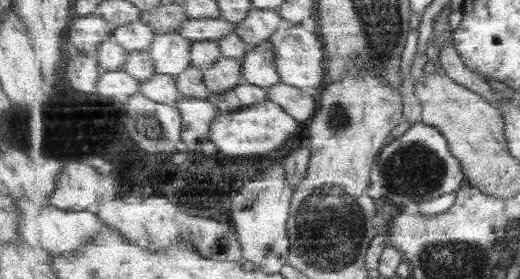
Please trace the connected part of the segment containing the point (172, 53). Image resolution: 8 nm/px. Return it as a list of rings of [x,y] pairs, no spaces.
[[[156,35],[151,50],[157,73],[178,76],[191,65],[191,42],[182,35]]]

